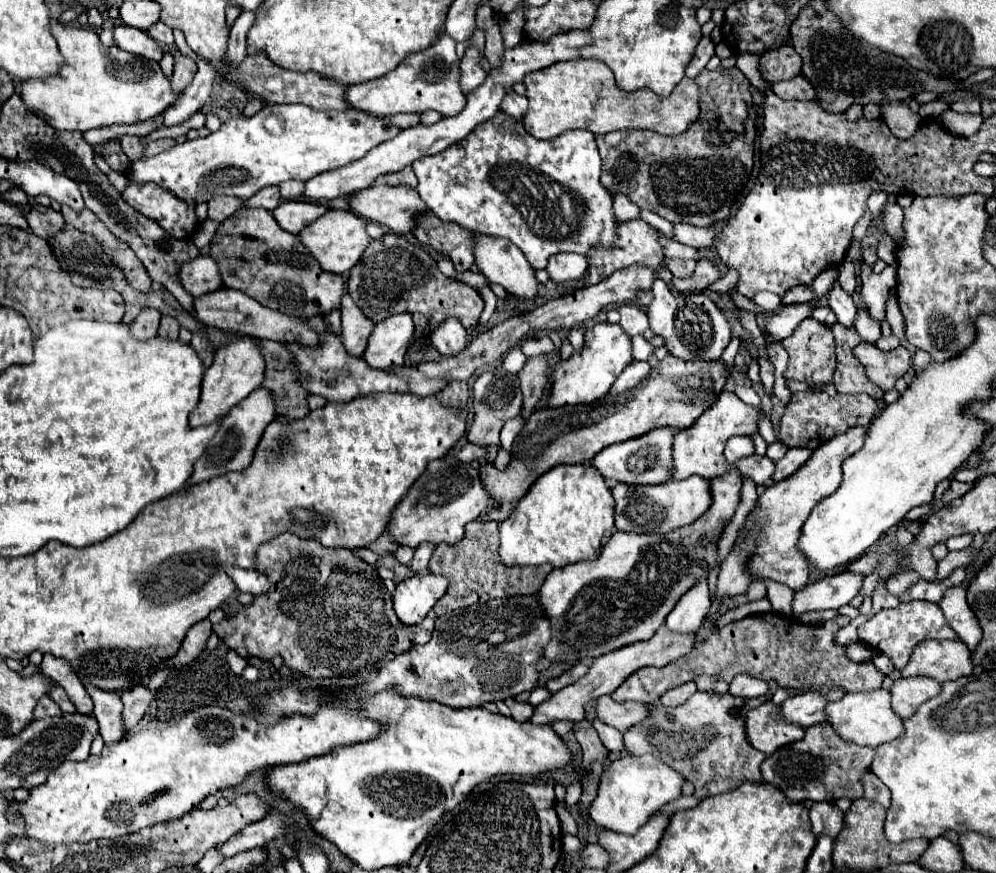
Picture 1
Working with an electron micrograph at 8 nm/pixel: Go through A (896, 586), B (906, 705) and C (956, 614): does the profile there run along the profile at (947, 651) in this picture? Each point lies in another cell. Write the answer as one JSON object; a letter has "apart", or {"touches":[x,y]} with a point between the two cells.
{"A":"apart","B":{"touches":[925,676]},"C":{"touches":[964,644]}}

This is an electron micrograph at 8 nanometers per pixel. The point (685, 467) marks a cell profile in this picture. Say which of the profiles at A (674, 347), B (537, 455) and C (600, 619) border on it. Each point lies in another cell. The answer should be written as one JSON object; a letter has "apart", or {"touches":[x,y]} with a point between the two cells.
{"A":"apart","B":{"touches":[703,411]},"C":{"touches":[723,457]}}

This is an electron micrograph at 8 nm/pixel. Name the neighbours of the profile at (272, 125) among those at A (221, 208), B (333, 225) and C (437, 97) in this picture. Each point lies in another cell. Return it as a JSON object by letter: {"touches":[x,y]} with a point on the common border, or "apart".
{"A":{"touches":[226,194]},"B":"apart","C":{"touches":[366,112]}}

